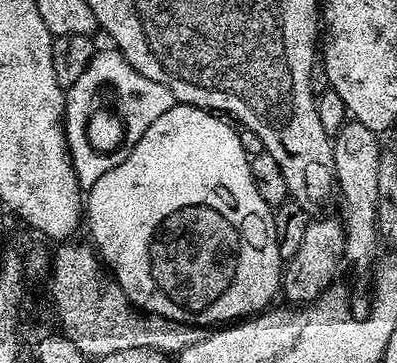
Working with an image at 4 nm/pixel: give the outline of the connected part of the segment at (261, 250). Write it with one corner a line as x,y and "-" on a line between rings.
176,103
171,109
164,111
164,115
160,115
160,119
156,119
156,123
152,123
152,127
144,131
144,135
140,135
128,159
124,159
124,163
116,163
112,171
100,175
100,179
96,179
96,183
85,194
84,221
87,226
90,224
91,239
89,240
93,248
108,266
109,272
124,291
124,295
128,295
130,302
143,313
160,315
173,321
193,323
199,327
222,327
271,308
273,301
270,300
274,296
276,298
279,296
284,258
280,255
280,247
276,243
274,209
268,203
264,203
264,199
260,199
260,191
256,191
256,183
252,183
250,158
247,157
240,143
238,129
229,120
215,115
209,109
197,109
194,105

